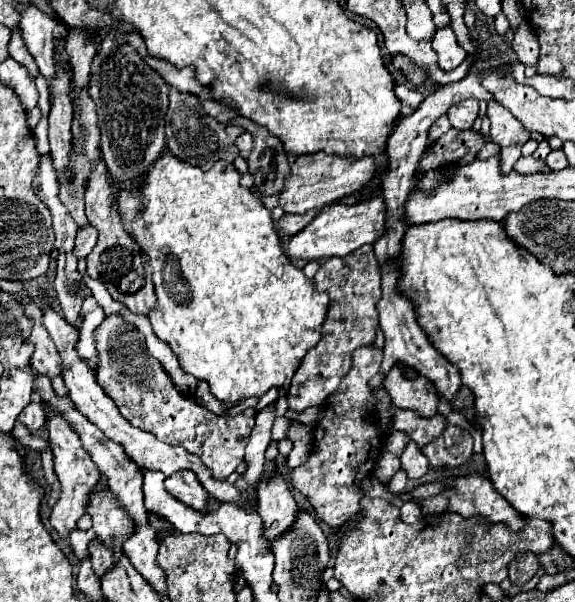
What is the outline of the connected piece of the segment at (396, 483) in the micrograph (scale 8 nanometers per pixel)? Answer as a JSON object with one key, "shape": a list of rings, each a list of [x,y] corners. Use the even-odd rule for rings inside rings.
{"shape":[[[399,471],[399,473],[387,483],[387,491],[393,493],[393,495],[399,495],[399,493],[405,489],[405,485],[407,485],[407,475],[405,475],[405,471]]]}

